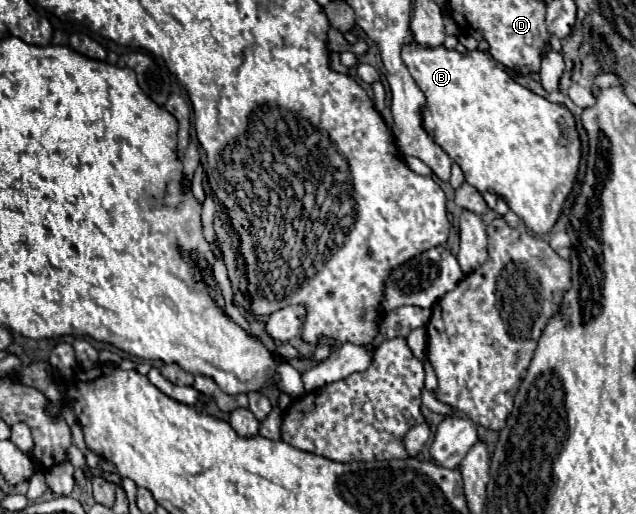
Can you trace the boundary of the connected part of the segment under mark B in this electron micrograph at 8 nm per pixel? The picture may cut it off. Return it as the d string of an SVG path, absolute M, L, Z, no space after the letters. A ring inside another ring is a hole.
M406 43L402 47L402 61L426 97L426 105L422 109L424 131L428 131L432 141L460 165L466 183L476 187L480 193L494 191L496 195L502 195L510 209L534 233L550 231L560 215L566 195L572 189L580 165L580 139L572 113L564 105L550 103L518 85L506 69L502 69L488 53L478 49L458 53L444 45L422 47L418 43Z

